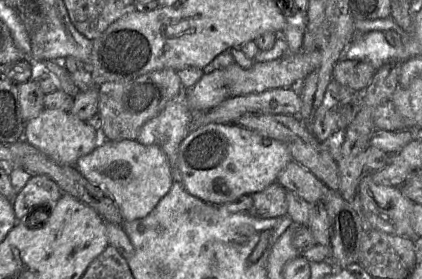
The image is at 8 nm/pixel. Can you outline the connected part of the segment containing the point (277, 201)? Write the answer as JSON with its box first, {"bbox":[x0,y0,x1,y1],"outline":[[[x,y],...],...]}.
{"bbox":[249,182,288,219],"outline":[[[275,182],[252,195],[253,206],[249,212],[261,219],[281,217],[288,214],[287,190]]]}

